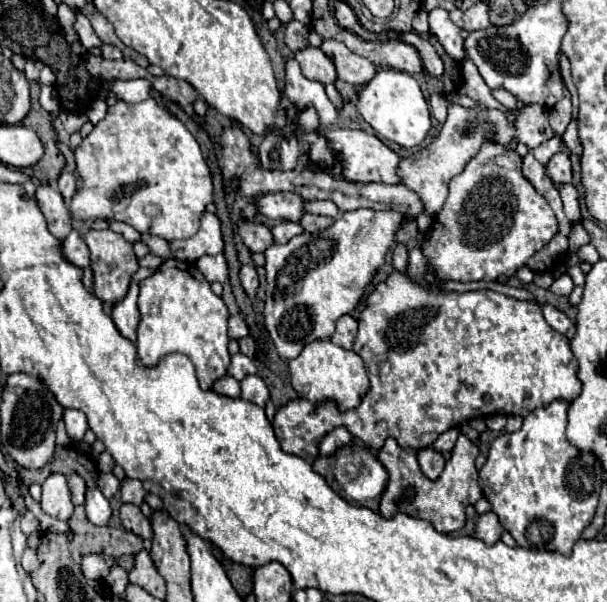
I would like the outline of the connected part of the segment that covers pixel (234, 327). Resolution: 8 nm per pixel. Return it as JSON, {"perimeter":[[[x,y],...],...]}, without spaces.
{"perimeter":[[[230,315],[230,319],[228,319],[228,335],[230,335],[230,339],[248,337],[248,325],[246,325],[242,315]]]}

